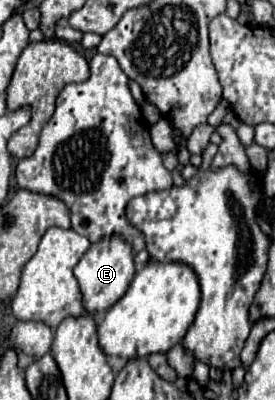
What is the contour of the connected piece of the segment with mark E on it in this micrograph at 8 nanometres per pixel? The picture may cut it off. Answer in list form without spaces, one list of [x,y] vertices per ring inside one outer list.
[[[118,234],[106,236],[98,242],[94,242],[80,258],[80,262],[74,266],[74,274],[78,278],[82,296],[84,296],[84,308],[88,314],[96,314],[102,310],[108,310],[122,294],[126,292],[128,284],[134,278],[134,252],[132,246]]]

